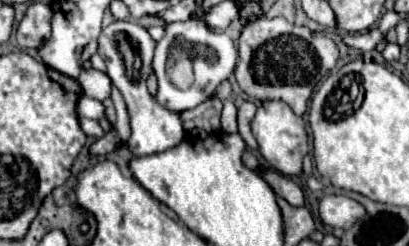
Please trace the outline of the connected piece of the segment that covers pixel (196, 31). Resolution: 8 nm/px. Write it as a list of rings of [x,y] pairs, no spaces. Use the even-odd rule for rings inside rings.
[[[186,20],[186,22],[172,22],[166,26],[166,36],[158,42],[156,46],[156,54],[154,54],[154,72],[158,76],[158,92],[154,96],[154,100],[158,104],[162,104],[164,108],[172,110],[172,112],[184,112],[190,108],[196,108],[198,104],[202,104],[204,100],[208,100],[216,86],[220,82],[224,82],[236,66],[238,60],[238,50],[234,46],[234,42],[228,38],[228,34],[224,32],[216,32],[212,28],[208,28],[206,24],[202,24],[202,20]],[[186,42],[188,46],[194,46],[194,50],[200,50],[200,54],[196,54],[192,58],[192,68],[194,68],[194,84],[190,84],[188,88],[178,88],[174,86],[168,76],[166,76],[166,62],[172,54],[172,46],[178,46]]]

